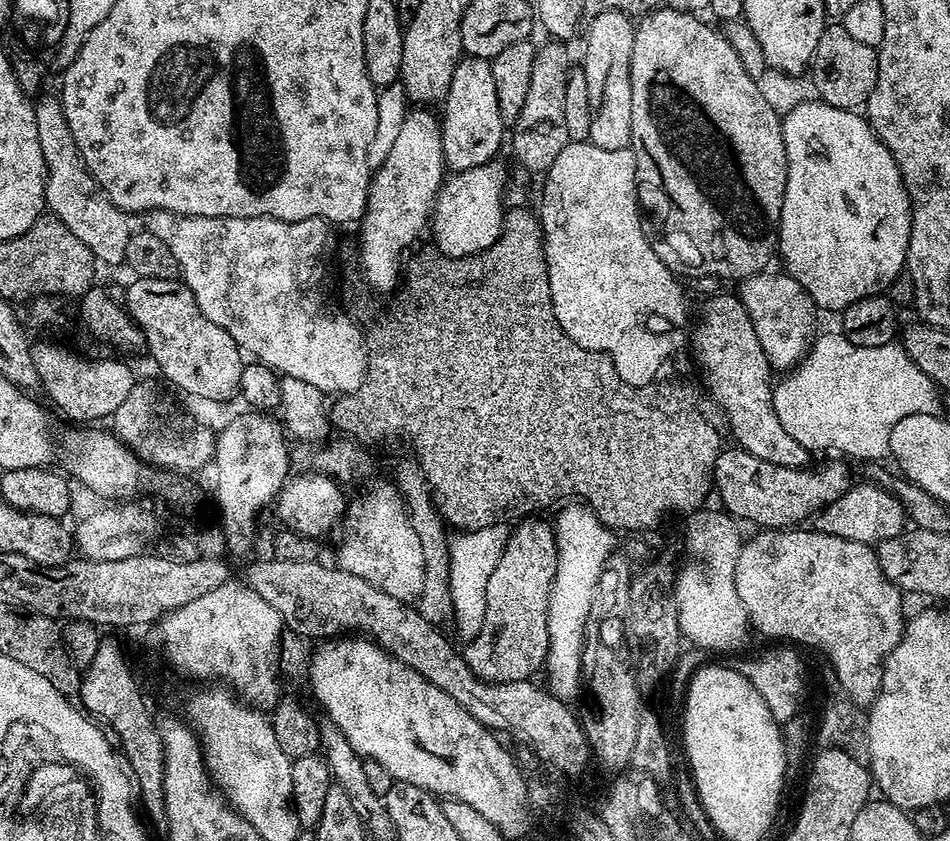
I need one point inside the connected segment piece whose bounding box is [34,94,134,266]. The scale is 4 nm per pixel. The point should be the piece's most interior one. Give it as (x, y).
(71, 194)

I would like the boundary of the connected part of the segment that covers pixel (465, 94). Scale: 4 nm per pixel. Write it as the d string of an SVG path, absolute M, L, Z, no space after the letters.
M465 55L458 66L454 66L454 78L450 78L450 90L442 101L443 108L440 137L445 165L452 172L482 166L497 155L500 143L506 140L506 125L498 110L498 90L494 90L491 60Z

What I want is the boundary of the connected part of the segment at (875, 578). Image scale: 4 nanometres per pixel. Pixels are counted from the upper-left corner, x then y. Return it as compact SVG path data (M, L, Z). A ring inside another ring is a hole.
M793 526L787 530L770 528L757 531L753 540L743 541L734 570L738 598L742 598L751 627L757 633L760 631L764 636L773 636L776 642L795 642L821 648L840 679L839 687L857 706L870 706L880 692L884 662L904 633L905 597L888 581L886 574L882 574L876 553L869 545L843 540L825 532L807 532L806 529L804 526Z

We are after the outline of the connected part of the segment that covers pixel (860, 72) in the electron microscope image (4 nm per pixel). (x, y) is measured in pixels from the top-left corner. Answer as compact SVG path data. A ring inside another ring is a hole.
M833 23L825 27L822 38L818 38L818 46L814 49L810 65L811 76L812 84L816 87L815 95L825 104L849 110L863 109L878 82L877 49L862 46L850 38L843 23Z

